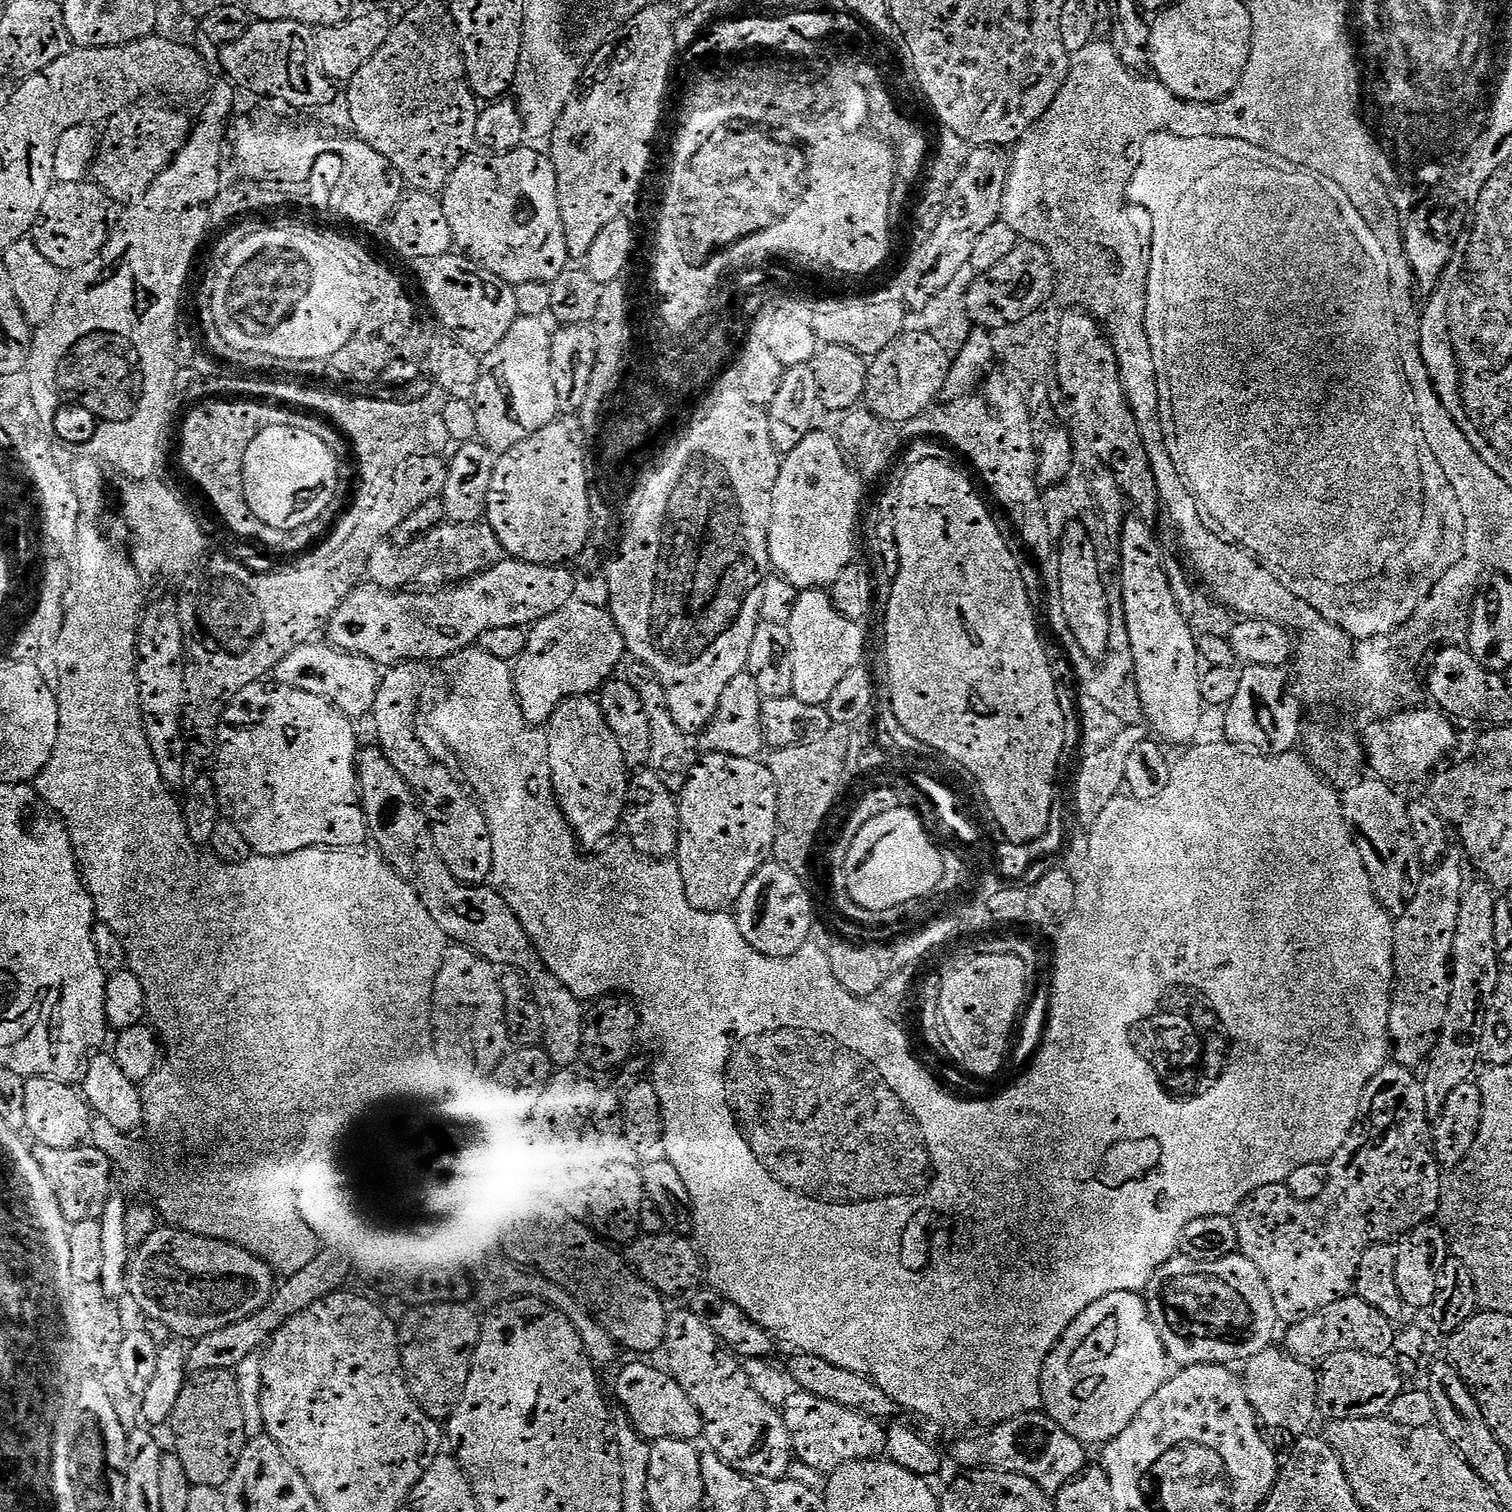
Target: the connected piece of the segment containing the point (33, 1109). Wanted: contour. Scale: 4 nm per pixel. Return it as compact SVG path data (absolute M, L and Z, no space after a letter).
M55 1075L30 1076L25 1079L26 1132L32 1140L36 1139L37 1145L55 1146L57 1150L79 1148L91 1137L94 1113L77 1089L75 1092L70 1085L56 1079Z

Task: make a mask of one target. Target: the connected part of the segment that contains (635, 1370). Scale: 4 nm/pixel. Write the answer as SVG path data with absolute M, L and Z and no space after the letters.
M628 1364L616 1376L616 1400L624 1407L624 1416L647 1441L657 1440L691 1440L699 1441L704 1434L702 1414L690 1402L686 1390L663 1367L651 1368L648 1364Z

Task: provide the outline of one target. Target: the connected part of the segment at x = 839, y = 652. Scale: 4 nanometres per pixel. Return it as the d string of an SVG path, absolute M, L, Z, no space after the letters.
M805 588L797 595L794 614L790 614L787 625L790 630L790 654L794 662L792 695L798 698L798 702L806 702L810 706L825 705L838 682L841 682L854 667L865 663L864 632L860 629L861 625L855 620L844 617L835 608L831 595L823 588Z

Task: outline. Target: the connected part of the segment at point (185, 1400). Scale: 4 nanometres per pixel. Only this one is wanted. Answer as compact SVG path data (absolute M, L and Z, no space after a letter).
M227 1368L195 1373L184 1385L171 1423L176 1424L174 1452L185 1466L189 1482L193 1486L223 1489L234 1474L238 1458L250 1439L242 1418L242 1402L235 1375Z

